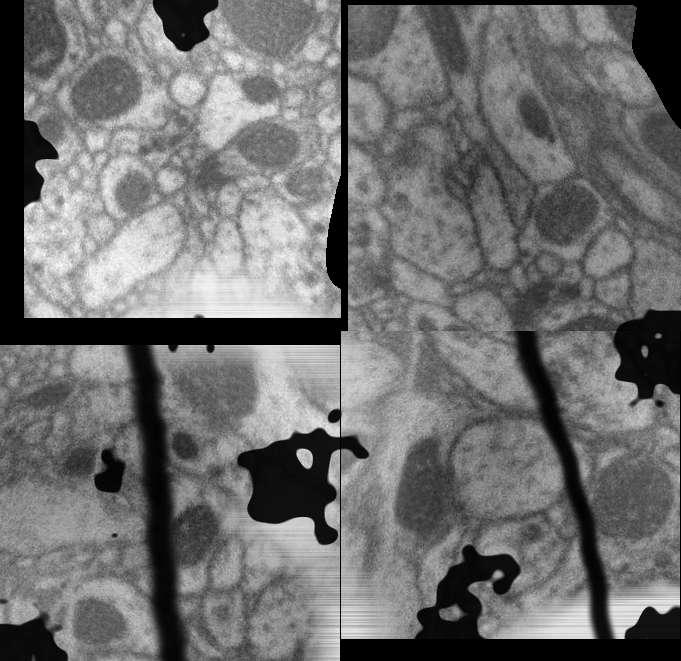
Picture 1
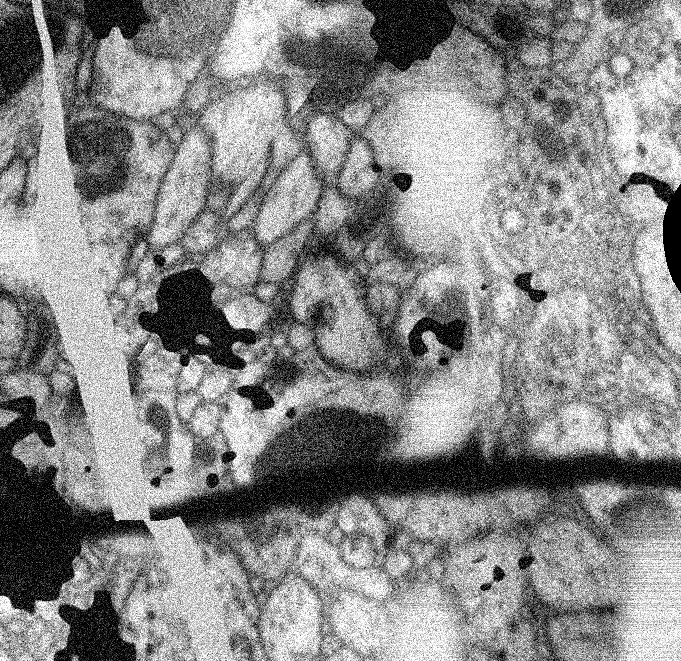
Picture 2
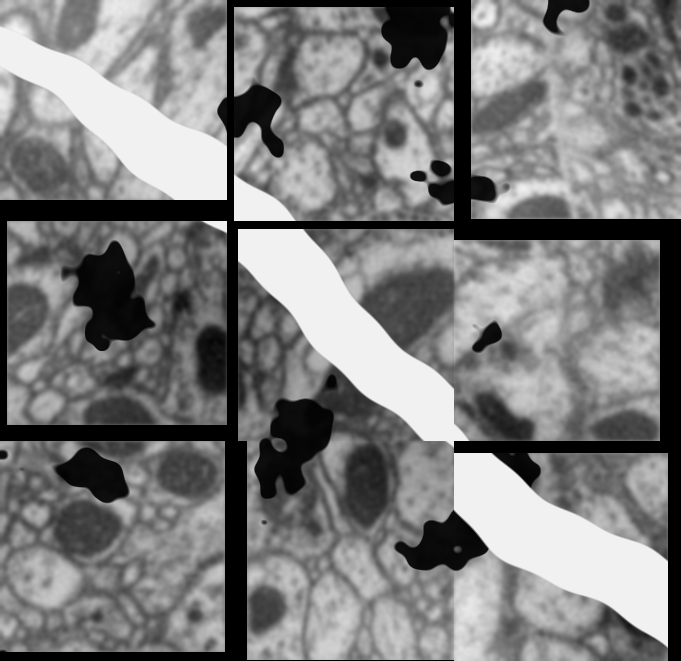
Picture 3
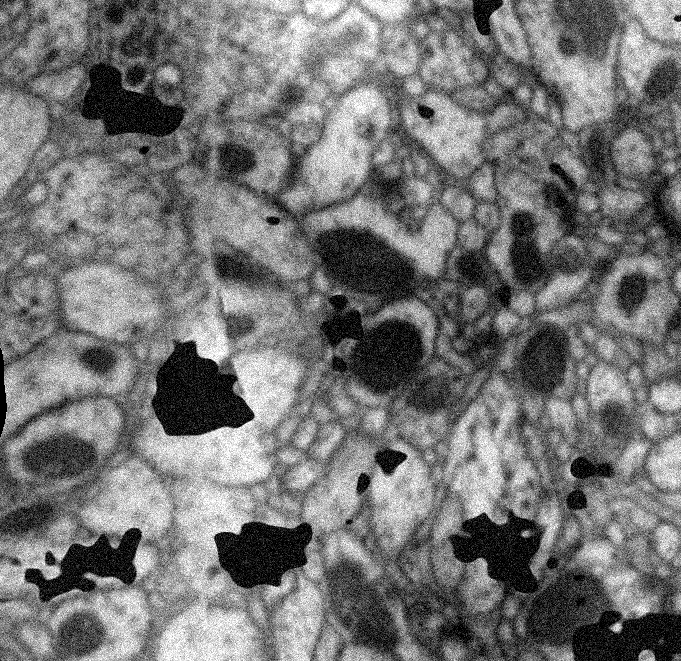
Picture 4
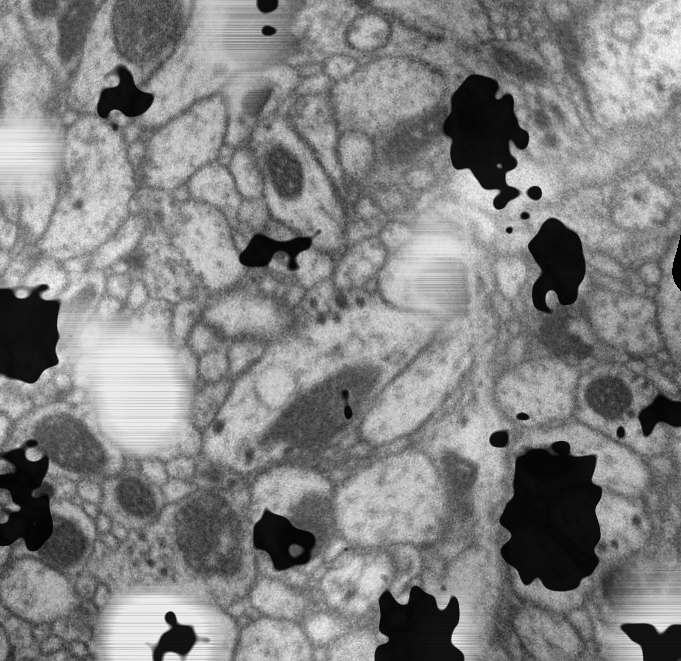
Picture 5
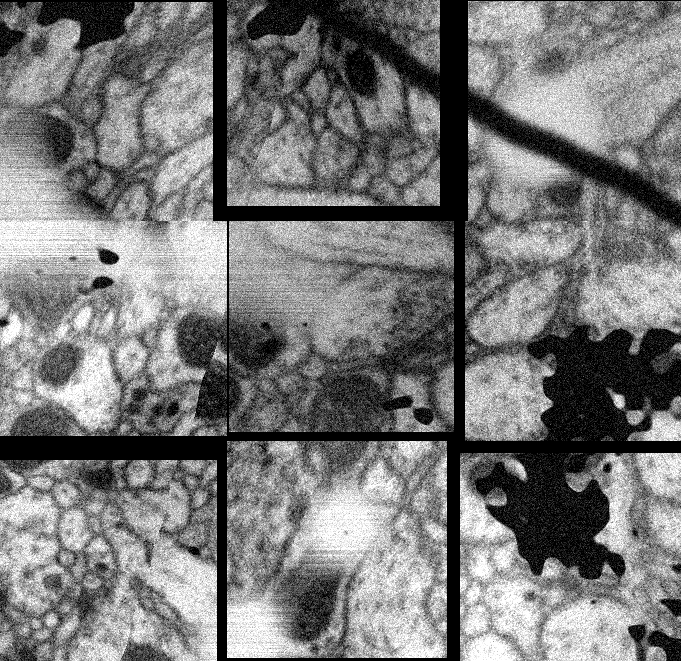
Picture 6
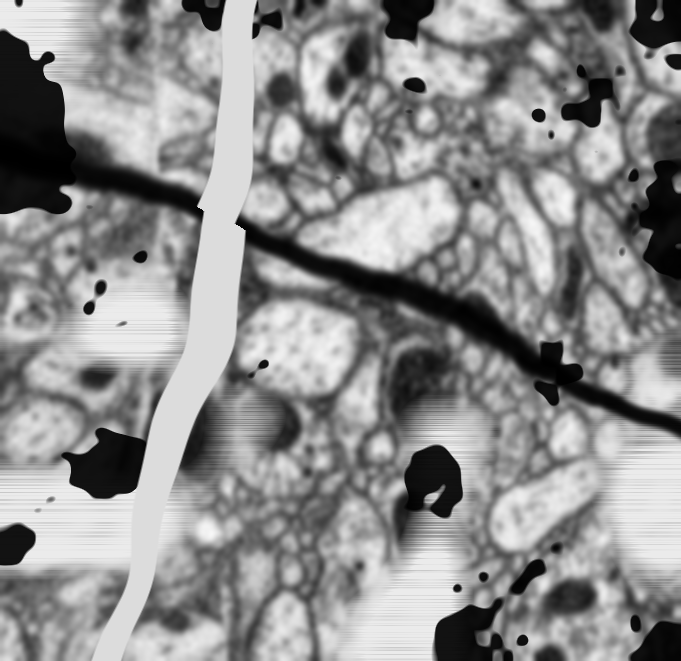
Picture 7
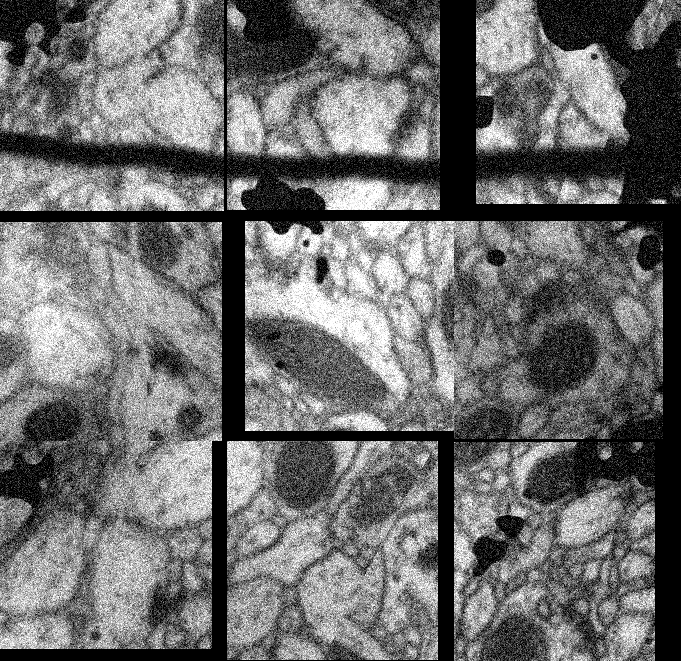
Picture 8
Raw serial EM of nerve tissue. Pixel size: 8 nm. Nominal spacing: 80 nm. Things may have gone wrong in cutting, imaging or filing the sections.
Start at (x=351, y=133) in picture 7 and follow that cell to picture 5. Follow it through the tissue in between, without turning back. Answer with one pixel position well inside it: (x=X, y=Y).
(x=244, y=175)

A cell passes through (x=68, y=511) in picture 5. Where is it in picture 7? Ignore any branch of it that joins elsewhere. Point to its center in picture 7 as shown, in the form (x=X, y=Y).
(x=570, y=438)

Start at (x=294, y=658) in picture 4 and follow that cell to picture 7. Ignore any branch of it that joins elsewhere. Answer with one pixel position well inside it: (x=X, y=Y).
(x=285, y=651)

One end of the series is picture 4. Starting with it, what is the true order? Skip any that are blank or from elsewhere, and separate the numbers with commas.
4, 2, 8, 3, 5, 1, 6, 7

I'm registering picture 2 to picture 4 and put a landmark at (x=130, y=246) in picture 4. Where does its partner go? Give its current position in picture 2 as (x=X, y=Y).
(x=551, y=386)

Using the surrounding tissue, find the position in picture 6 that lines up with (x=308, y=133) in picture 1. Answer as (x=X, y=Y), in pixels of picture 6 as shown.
(x=3, y=419)

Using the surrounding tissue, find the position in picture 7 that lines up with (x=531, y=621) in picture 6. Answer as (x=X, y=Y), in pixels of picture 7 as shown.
(x=243, y=584)

